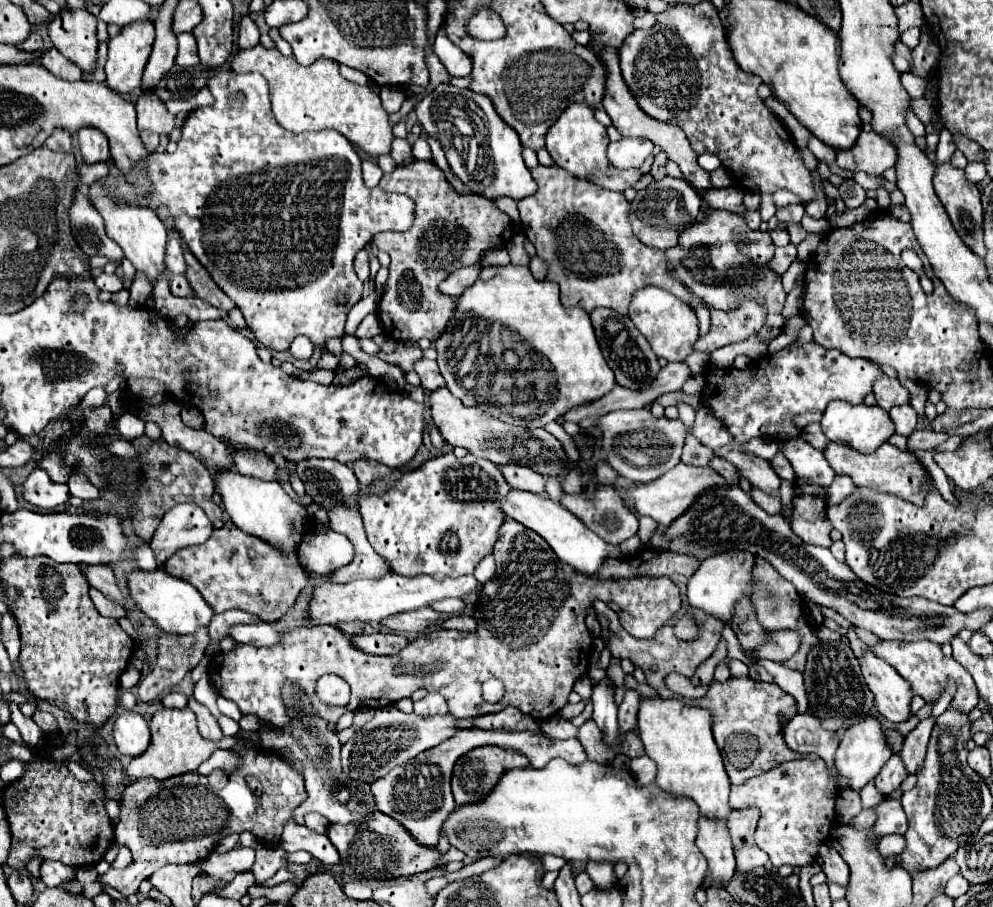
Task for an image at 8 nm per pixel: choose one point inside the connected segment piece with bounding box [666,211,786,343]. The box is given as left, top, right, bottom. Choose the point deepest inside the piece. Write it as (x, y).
(721, 259)

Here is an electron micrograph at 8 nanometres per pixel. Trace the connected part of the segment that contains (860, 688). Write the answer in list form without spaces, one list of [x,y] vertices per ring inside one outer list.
[[[820,641],[808,653],[806,669],[804,669],[804,687],[810,705],[810,713],[818,719],[842,719],[848,725],[858,723],[860,719],[874,713],[874,695],[866,687],[860,665],[850,647],[842,645],[840,641]]]

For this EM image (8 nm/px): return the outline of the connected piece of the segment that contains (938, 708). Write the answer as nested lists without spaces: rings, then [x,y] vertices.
[[[950,679],[948,681],[948,689],[946,689],[946,693],[938,699],[938,701],[934,704],[931,712],[931,717],[937,719],[949,706],[950,701],[956,691],[956,686],[954,685],[954,680]]]

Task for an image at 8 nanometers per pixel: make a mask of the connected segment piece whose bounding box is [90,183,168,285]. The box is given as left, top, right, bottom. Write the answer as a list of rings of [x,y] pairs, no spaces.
[[[94,183],[90,187],[90,201],[100,211],[100,215],[104,217],[106,233],[122,247],[124,257],[132,261],[132,265],[136,267],[138,273],[144,273],[146,279],[152,285],[156,285],[158,283],[158,275],[162,275],[164,271],[168,271],[168,267],[164,263],[168,231],[166,231],[164,223],[158,219],[158,215],[152,213],[152,211],[146,211],[144,207],[120,205],[116,201],[108,199],[108,195],[104,195],[104,191],[100,187],[94,187]]]

